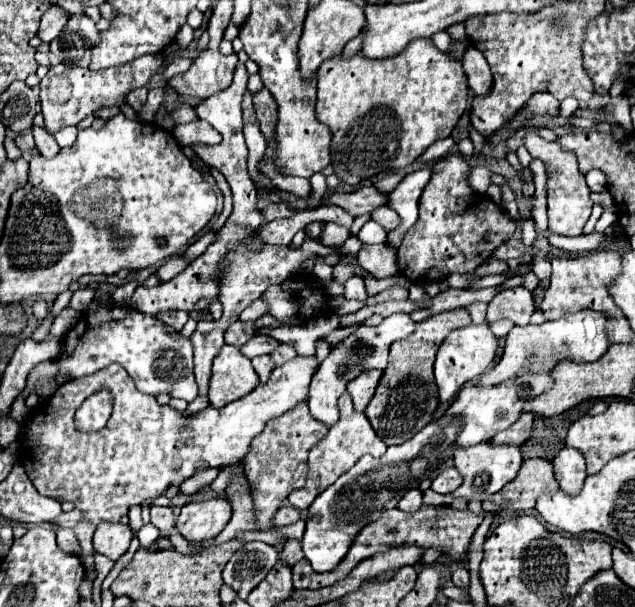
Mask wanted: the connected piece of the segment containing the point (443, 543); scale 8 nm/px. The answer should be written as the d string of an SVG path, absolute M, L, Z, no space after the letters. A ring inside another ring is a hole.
M424 505L420 511L416 513L404 513L400 509L388 509L382 513L382 517L370 525L366 525L356 541L352 543L348 555L342 559L342 563L330 571L330 573L316 573L310 563L306 563L306 559L302 559L300 563L294 565L292 569L292 577L294 577L294 589L322 589L322 587L330 587L336 581L344 579L362 559L370 559L378 553L384 553L392 547L400 547L400 545L416 545L422 549L440 549L442 553L450 555L451 561L459 563L463 560L461 555L466 555L477 527L481 524L486 512L482 511L480 515L474 515L470 510L454 511L450 507L428 507Z

